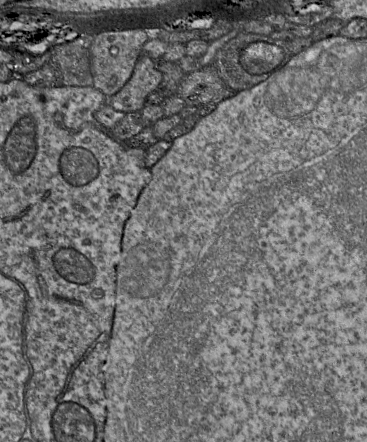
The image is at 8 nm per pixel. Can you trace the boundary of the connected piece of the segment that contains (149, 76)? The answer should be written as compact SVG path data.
M141 53L129 81L118 93L109 97L109 105L125 114L140 112L147 104L147 97L158 90L161 82L162 74L154 60Z

